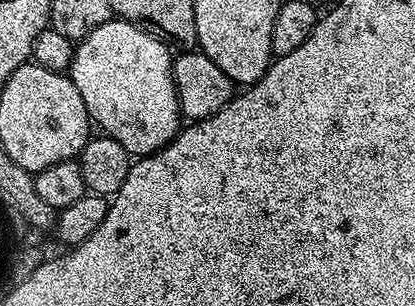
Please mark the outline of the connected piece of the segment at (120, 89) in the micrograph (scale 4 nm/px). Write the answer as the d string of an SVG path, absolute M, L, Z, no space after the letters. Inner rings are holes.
M122 19L101 23L97 31L75 45L69 76L81 91L81 99L85 99L88 115L106 136L121 143L127 154L136 158L156 153L181 128L170 51L154 32Z

